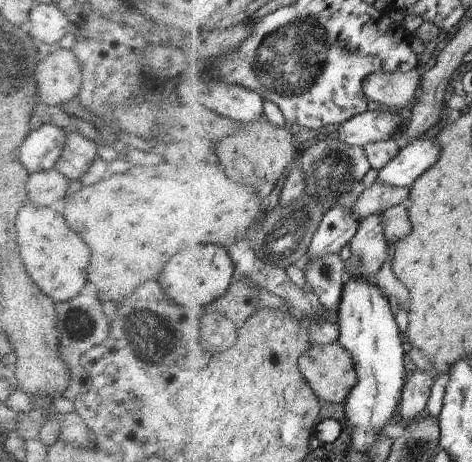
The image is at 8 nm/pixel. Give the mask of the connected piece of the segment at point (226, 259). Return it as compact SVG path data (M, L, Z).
M203 244L185 247L173 255L162 269L158 283L164 295L176 305L206 309L228 293L237 276L235 261L229 248L218 244Z

